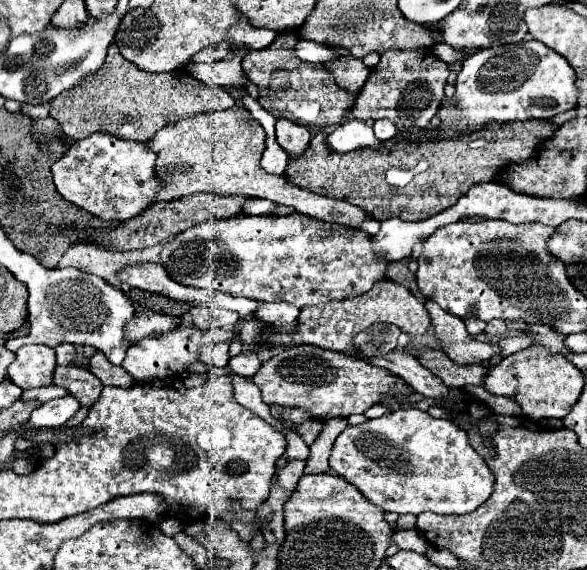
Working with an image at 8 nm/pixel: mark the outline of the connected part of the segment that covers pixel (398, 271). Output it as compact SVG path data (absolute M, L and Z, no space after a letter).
M404 258L400 262L394 262L394 264L388 264L388 270L386 270L386 276L402 286L406 286L420 302L426 302L426 298L420 294L418 286L416 286L416 260L414 258Z

